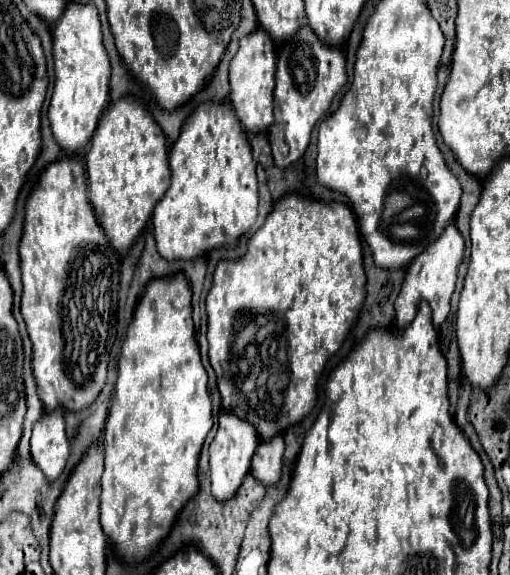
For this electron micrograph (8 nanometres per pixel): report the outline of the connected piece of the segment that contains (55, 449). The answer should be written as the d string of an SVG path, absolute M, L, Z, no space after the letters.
M62 409L44 413L38 425L34 425L30 451L32 451L34 463L42 469L48 481L54 483L62 475L70 455L70 443L64 429Z

